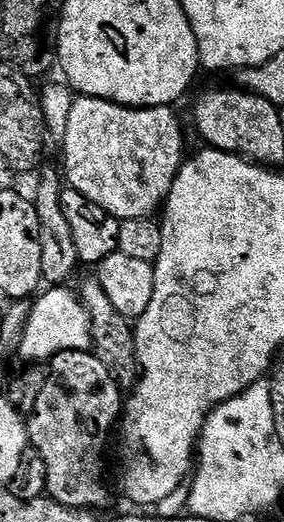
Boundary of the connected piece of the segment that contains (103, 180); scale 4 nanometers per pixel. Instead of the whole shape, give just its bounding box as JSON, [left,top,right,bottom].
[61,95,185,221]

